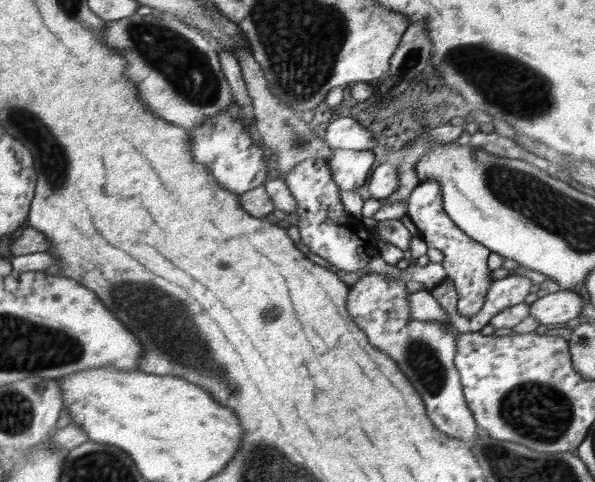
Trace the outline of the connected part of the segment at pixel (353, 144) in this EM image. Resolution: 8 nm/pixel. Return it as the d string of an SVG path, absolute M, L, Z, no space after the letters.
M349 116L326 124L321 129L321 135L331 149L365 151L365 149L372 150L377 143L373 132Z

